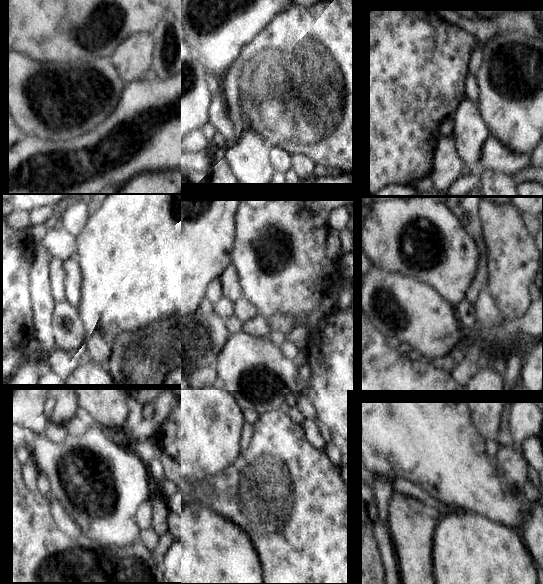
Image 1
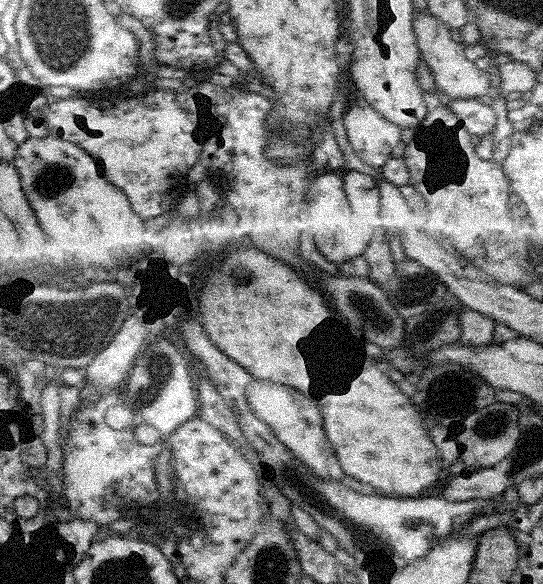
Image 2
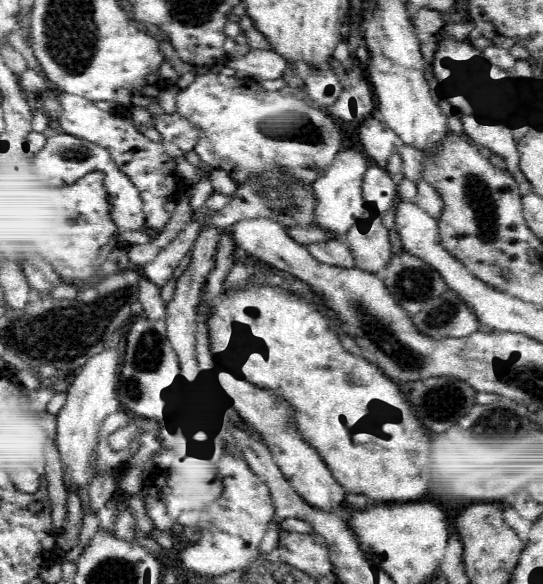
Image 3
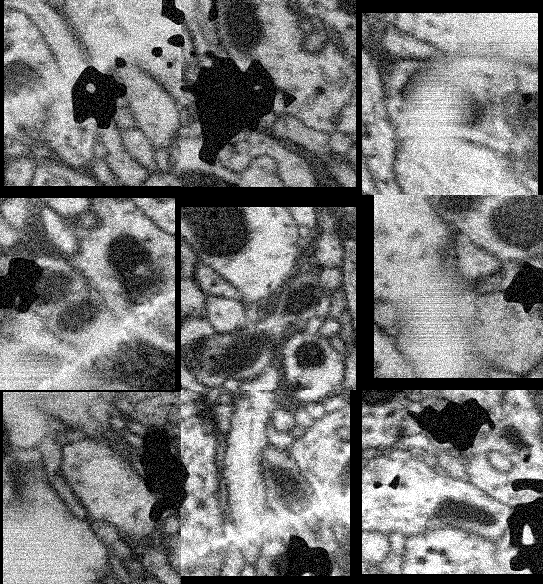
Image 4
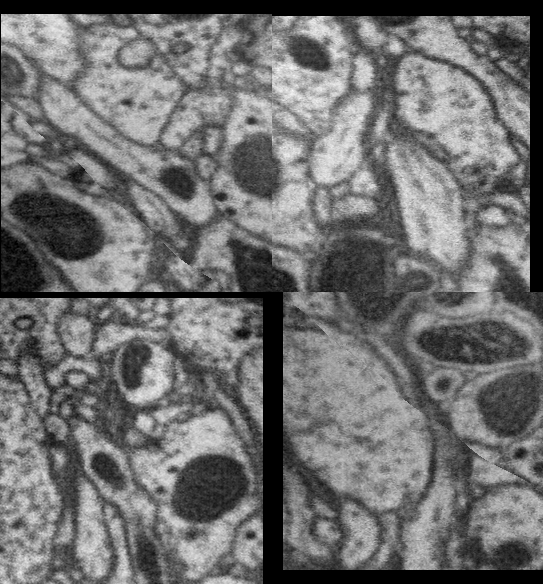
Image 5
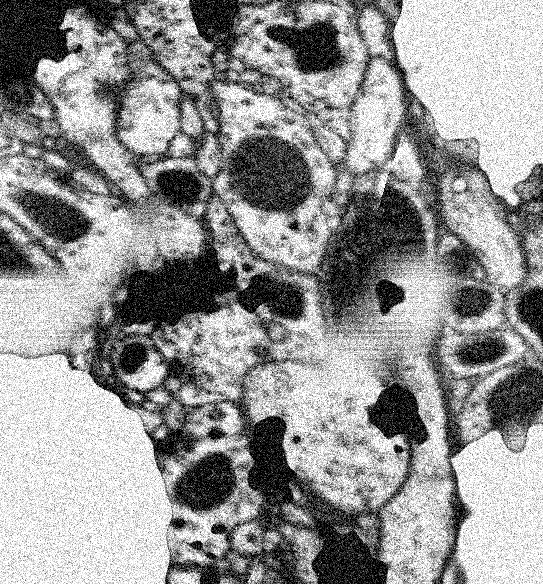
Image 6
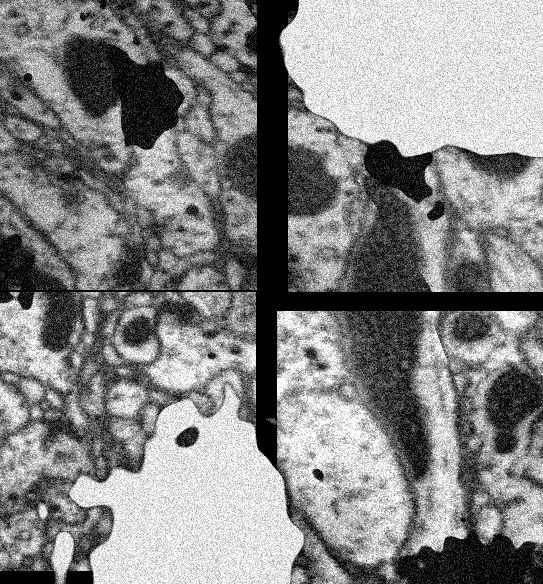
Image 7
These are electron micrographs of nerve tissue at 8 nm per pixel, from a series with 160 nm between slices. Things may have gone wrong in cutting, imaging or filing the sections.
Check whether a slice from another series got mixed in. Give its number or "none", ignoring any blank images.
1

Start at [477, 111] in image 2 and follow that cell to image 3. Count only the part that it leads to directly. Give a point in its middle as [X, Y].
[496, 135]

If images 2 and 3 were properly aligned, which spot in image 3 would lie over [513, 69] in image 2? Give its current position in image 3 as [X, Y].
[521, 69]

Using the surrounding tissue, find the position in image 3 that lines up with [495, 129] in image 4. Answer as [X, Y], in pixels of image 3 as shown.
[326, 308]

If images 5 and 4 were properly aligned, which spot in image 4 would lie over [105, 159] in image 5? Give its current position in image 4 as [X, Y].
[284, 149]

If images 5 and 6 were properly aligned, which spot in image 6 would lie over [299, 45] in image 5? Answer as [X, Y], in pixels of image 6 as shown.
[318, 51]

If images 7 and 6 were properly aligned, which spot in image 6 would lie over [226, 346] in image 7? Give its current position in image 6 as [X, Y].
[229, 361]

